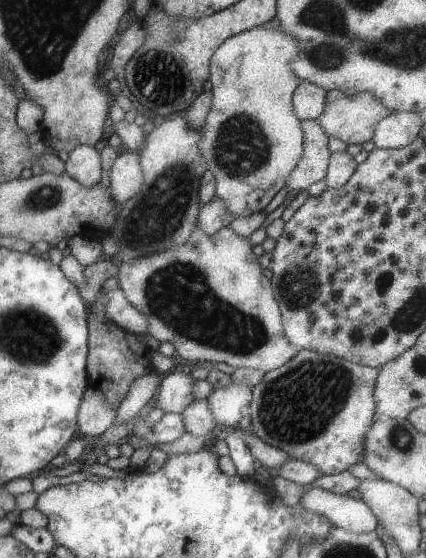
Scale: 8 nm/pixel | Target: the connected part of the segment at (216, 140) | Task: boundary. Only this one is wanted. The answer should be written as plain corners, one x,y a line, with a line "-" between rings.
270,23
262,24
250,28
249,30
237,33
228,38
212,57
210,63
209,79
212,82
212,99
211,108
208,112
206,123
202,129
203,139
200,143
201,151
206,157
206,162
209,164
209,169
214,172
217,181
216,196
226,201
226,208
232,215
238,217
250,217
253,213
263,211
265,207
272,201
272,198
284,185
288,175
293,173
298,163
301,161
302,154
304,153
304,129
300,129
300,121
296,117
293,108
293,93
296,87
300,85
301,77
293,71
293,61
298,59
301,54
301,41
296,36
290,35
289,32
282,31
281,27
274,28

